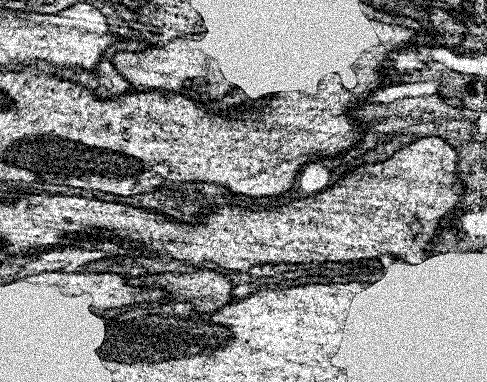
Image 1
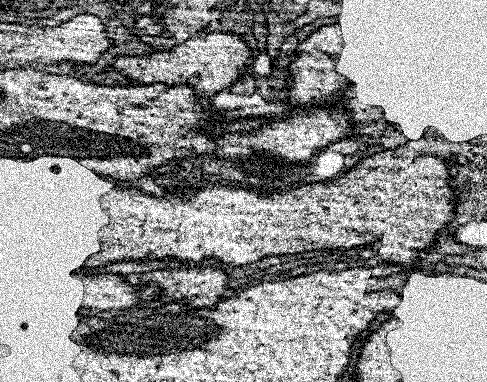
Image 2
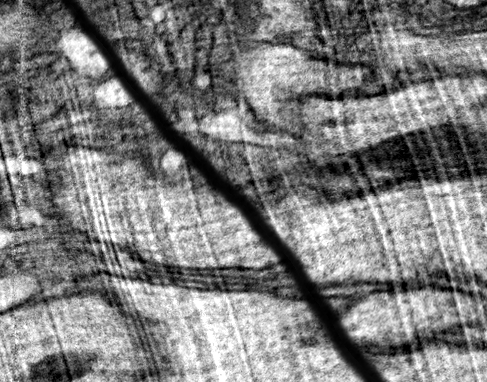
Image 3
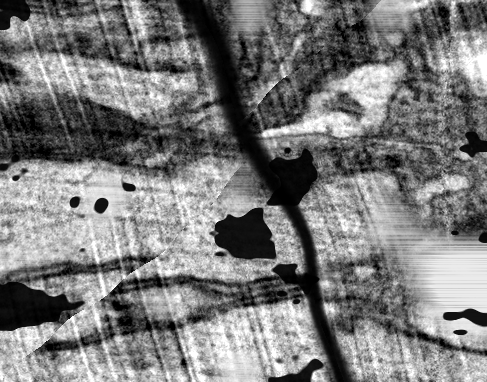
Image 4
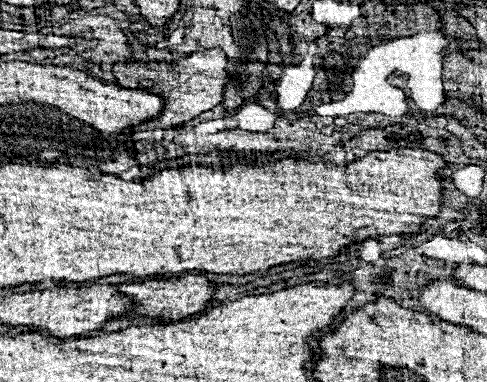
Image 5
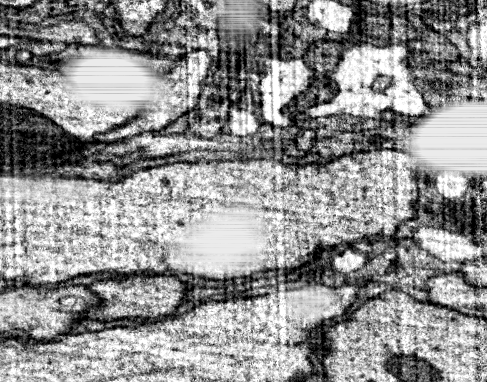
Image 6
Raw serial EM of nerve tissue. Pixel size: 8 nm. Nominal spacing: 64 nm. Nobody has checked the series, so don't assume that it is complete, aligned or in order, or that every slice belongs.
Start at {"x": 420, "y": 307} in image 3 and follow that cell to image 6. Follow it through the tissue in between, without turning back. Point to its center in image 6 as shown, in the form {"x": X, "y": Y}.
{"x": 46, "y": 313}

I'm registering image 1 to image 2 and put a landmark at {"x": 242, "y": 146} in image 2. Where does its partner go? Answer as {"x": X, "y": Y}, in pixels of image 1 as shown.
{"x": 232, "y": 161}

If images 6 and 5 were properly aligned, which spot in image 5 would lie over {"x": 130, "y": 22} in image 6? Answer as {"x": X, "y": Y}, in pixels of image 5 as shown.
{"x": 150, "y": 23}

